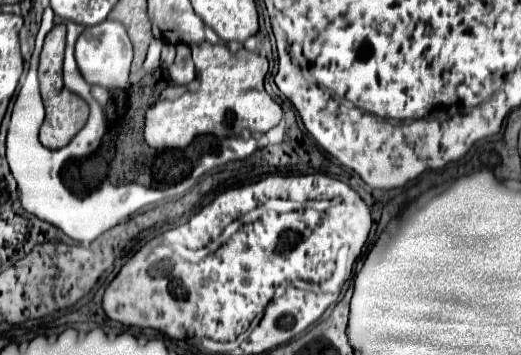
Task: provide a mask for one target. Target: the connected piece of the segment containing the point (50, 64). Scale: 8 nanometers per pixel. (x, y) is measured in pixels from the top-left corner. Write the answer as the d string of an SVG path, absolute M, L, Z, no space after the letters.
M54 25L52 31L44 39L44 47L40 53L38 65L38 79L40 79L40 93L46 105L46 119L40 127L40 141L48 149L60 149L70 143L70 139L86 125L88 119L88 103L78 97L76 93L64 89L62 81L62 61L64 61L64 45L66 45L66 25Z

